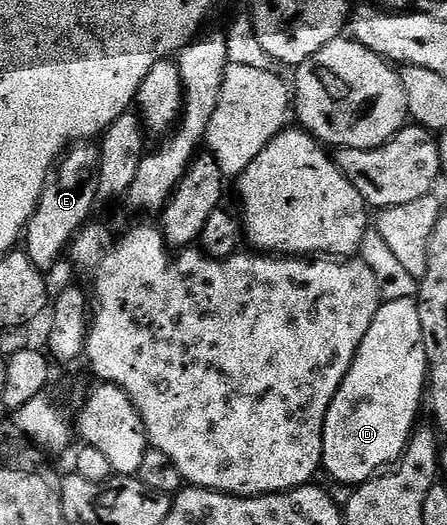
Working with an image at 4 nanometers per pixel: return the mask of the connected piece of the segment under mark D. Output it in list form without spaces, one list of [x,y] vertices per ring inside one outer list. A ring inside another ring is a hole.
[[[415,297],[400,300],[390,300],[384,302],[380,307],[380,311],[374,316],[374,320],[370,324],[370,329],[366,331],[366,336],[362,340],[362,344],[358,348],[358,352],[354,356],[354,360],[350,364],[350,368],[346,372],[346,376],[342,380],[342,384],[338,388],[338,392],[334,396],[334,400],[330,404],[330,408],[326,412],[326,420],[324,421],[324,460],[322,463],[323,473],[329,474],[336,482],[341,482],[347,488],[355,488],[361,482],[368,482],[371,478],[377,477],[385,468],[391,467],[399,462],[400,457],[404,455],[404,450],[408,446],[408,441],[412,438],[413,430],[417,429],[418,421],[416,417],[420,414],[420,401],[426,398],[426,383],[428,382],[428,353],[424,347],[424,333],[422,332],[422,320],[418,316],[418,308],[416,307]]]

